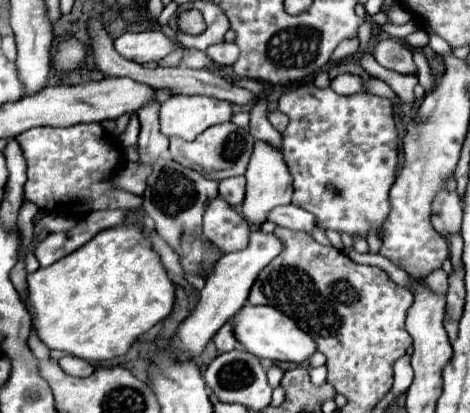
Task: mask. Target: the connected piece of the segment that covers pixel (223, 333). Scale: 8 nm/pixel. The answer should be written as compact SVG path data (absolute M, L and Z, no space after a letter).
M227 322L227 324L219 330L219 334L213 338L213 342L215 342L217 354L223 354L223 352L227 352L227 350L237 348L237 340L235 340L233 334L231 334L231 322Z

